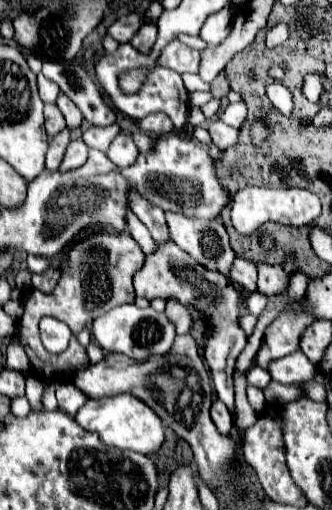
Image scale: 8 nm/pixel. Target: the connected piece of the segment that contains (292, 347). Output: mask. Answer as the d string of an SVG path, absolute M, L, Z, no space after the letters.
M285 311L285 313L281 313L265 329L263 345L255 357L257 365L267 369L269 361L297 351L299 349L299 335L311 323L313 323L313 317L307 311Z

